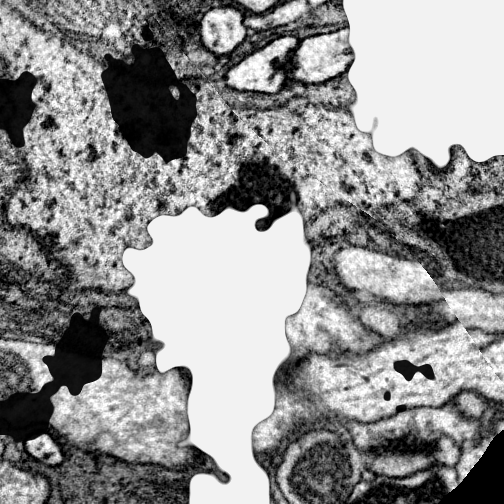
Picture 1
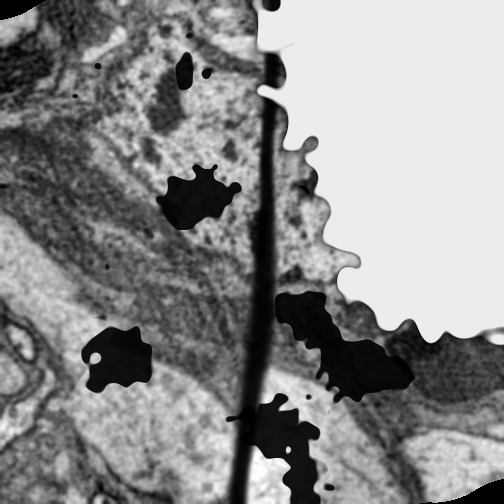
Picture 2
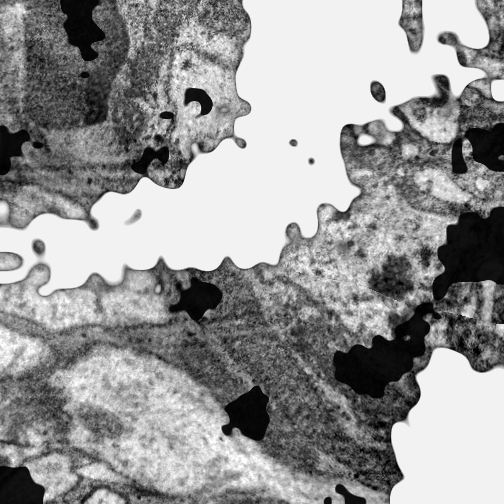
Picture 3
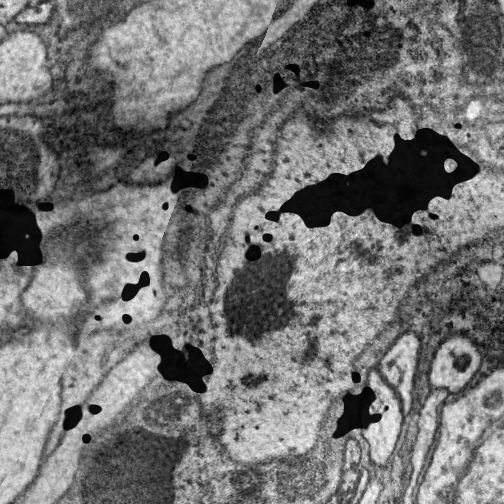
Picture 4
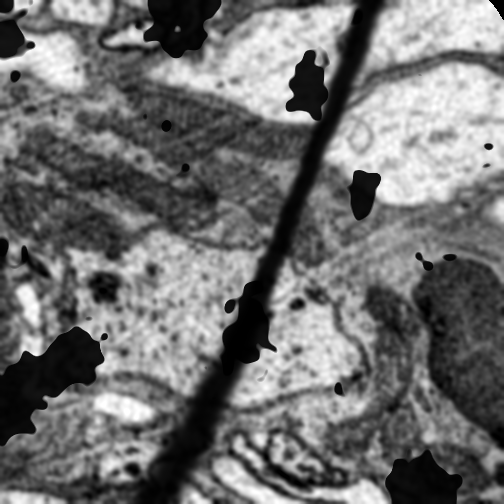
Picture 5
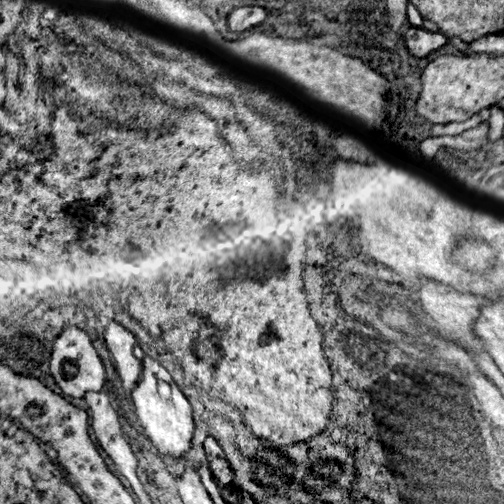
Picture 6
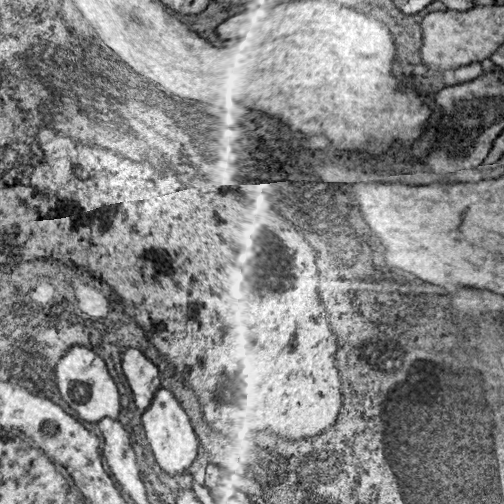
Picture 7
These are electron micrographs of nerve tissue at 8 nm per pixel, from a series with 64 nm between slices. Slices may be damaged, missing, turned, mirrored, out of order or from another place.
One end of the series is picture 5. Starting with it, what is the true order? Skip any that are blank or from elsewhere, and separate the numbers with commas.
5, 3, 2, 7, 6, 4, 1

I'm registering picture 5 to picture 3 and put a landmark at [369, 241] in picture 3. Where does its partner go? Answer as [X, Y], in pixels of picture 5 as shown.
[154, 321]

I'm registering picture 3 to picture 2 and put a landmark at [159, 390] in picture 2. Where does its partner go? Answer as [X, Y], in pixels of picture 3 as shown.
[192, 407]

